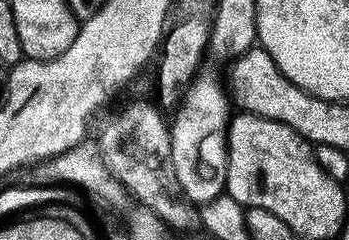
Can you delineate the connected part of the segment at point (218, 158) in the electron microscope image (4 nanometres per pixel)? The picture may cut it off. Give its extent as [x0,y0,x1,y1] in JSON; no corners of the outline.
[171,80,231,207]

